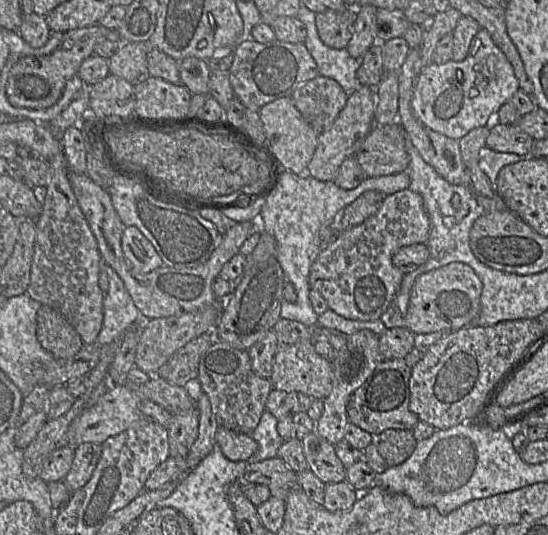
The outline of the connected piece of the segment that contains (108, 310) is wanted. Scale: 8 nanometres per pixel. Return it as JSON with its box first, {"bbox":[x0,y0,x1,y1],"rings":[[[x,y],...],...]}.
{"bbox":[96,266,140,345],"rings":[[[106,266],[109,288],[103,299],[103,323],[96,338],[101,345],[108,345],[140,322],[140,311],[134,304],[123,281],[116,271]]]}

